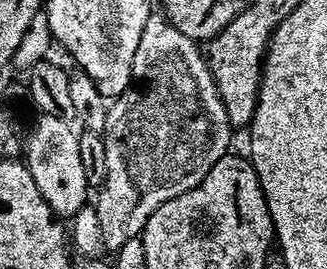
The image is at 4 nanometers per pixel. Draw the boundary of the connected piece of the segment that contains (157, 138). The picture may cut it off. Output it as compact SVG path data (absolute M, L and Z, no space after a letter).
M153 16L144 29L140 45L144 75L141 78L139 75L128 93L111 103L107 126L103 130L106 180L99 189L100 199L95 200L94 207L102 224L105 251L108 252L120 250L126 240L141 237L146 220L150 220L166 200L174 200L174 196L182 196L182 192L190 192L190 188L202 184L206 172L229 153L228 145L234 133L205 51L196 47L199 46L197 39L183 34L175 23Z

